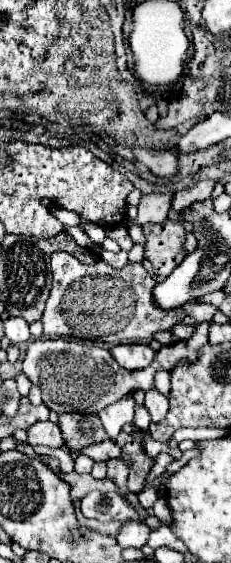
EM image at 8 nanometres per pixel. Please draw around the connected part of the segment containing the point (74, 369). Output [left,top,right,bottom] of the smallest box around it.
[24,322,210,414]

